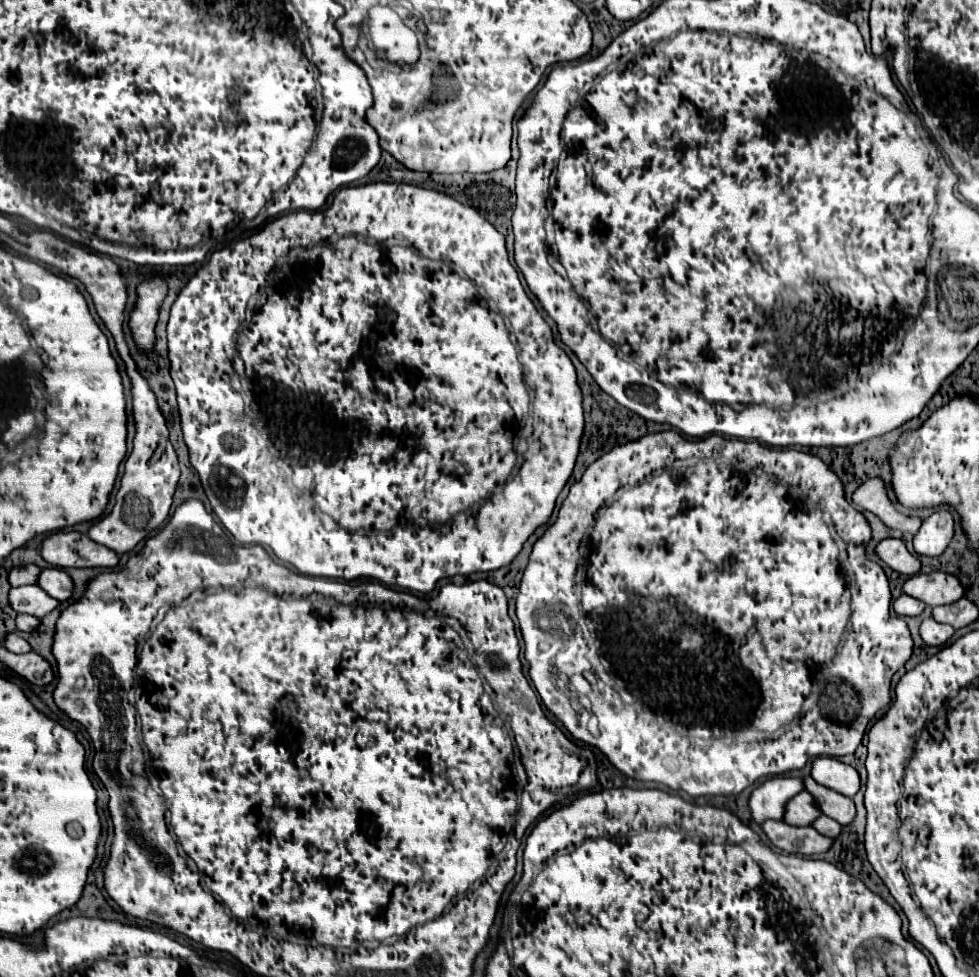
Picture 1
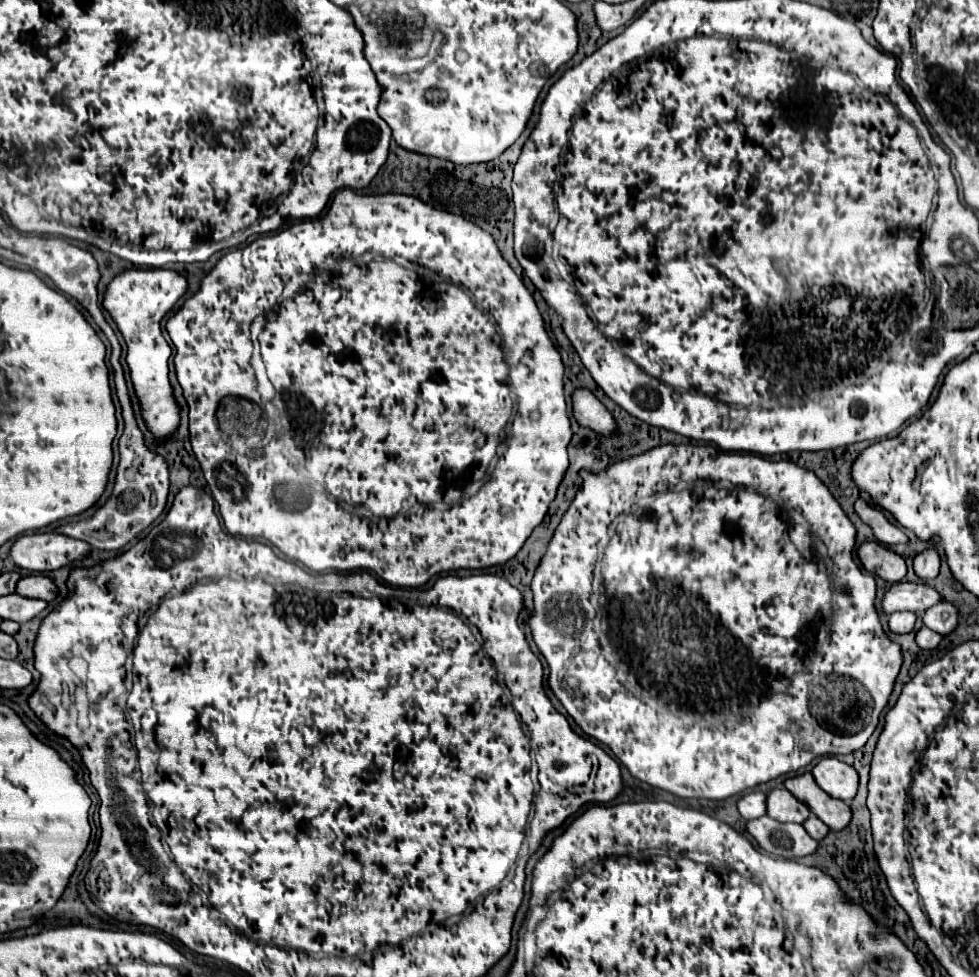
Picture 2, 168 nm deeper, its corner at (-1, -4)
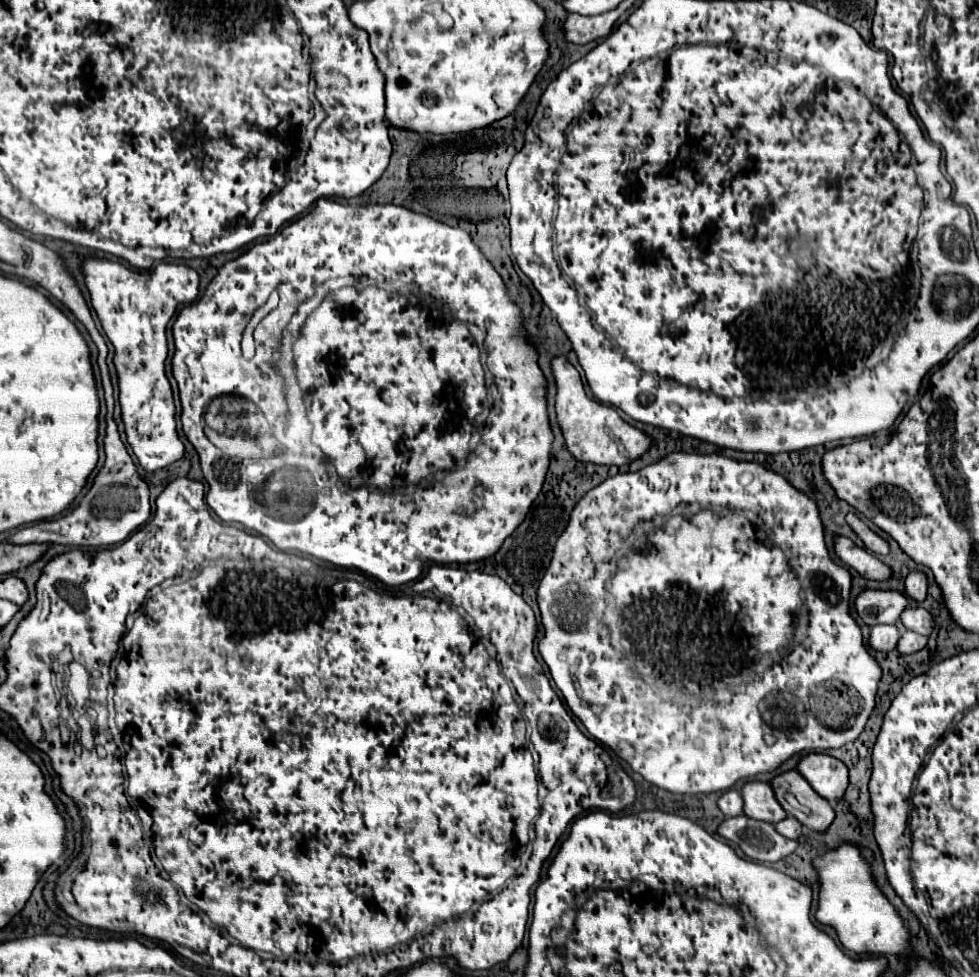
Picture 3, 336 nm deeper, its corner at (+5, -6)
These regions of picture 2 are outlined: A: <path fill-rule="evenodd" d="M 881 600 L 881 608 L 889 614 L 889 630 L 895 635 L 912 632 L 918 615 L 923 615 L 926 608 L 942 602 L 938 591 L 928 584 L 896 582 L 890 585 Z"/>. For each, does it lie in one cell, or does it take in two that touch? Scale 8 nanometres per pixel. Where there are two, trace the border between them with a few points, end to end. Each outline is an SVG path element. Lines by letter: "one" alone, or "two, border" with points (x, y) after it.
A: two, border (889, 615), (894, 611), (904, 610), (917, 615)

